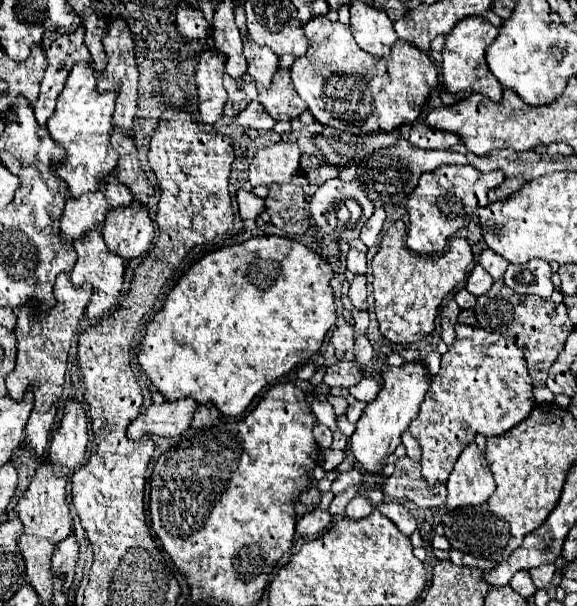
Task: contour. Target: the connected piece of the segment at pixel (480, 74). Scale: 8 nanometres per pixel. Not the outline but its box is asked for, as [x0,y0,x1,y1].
[442,17,503,103]

